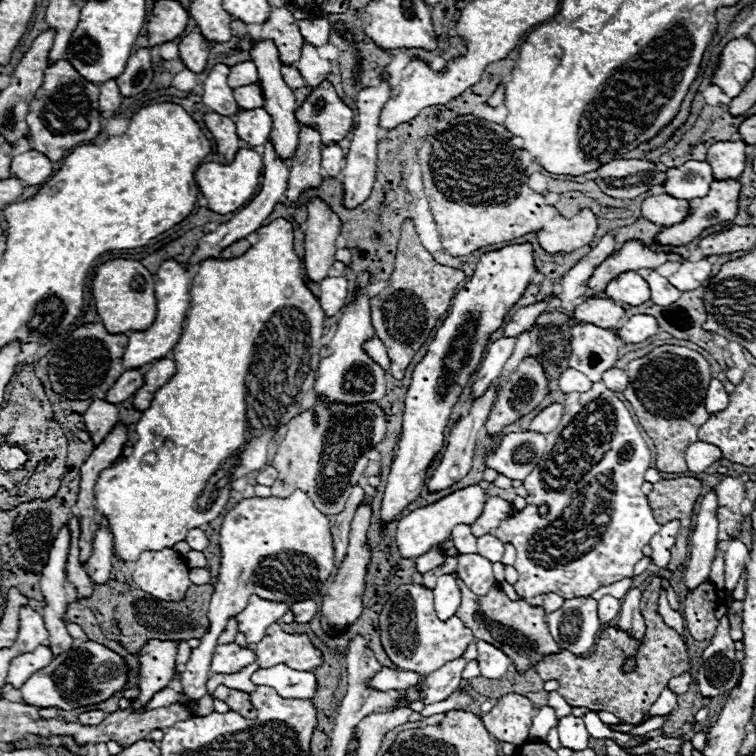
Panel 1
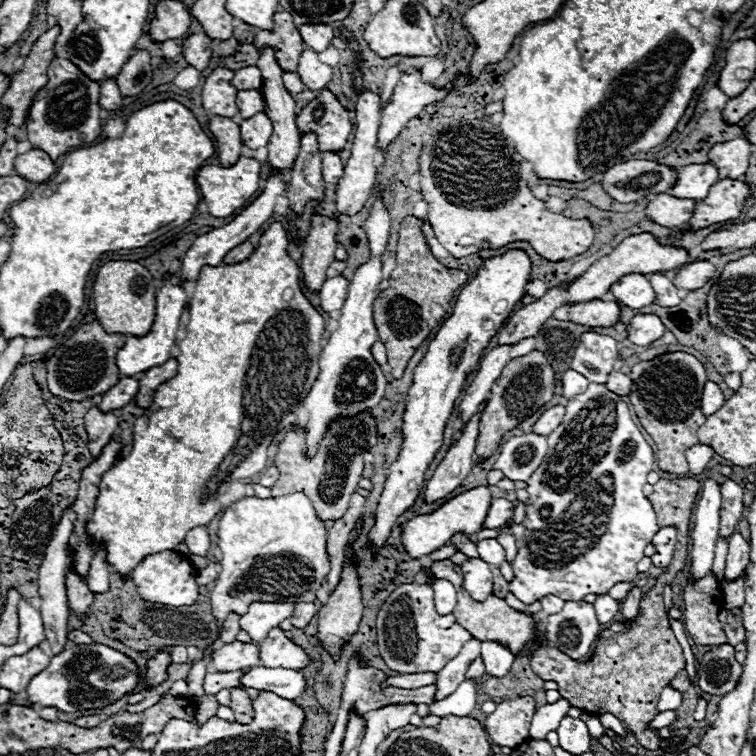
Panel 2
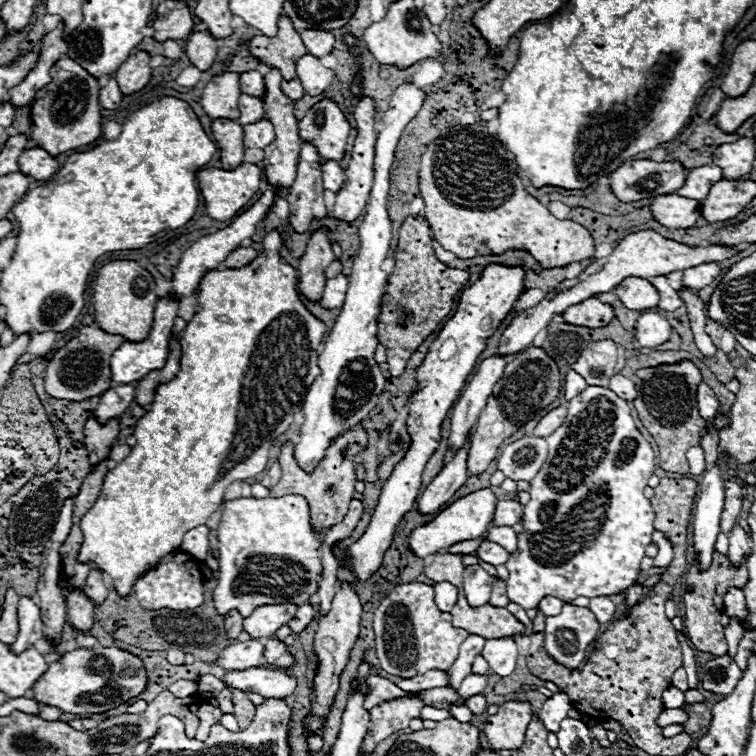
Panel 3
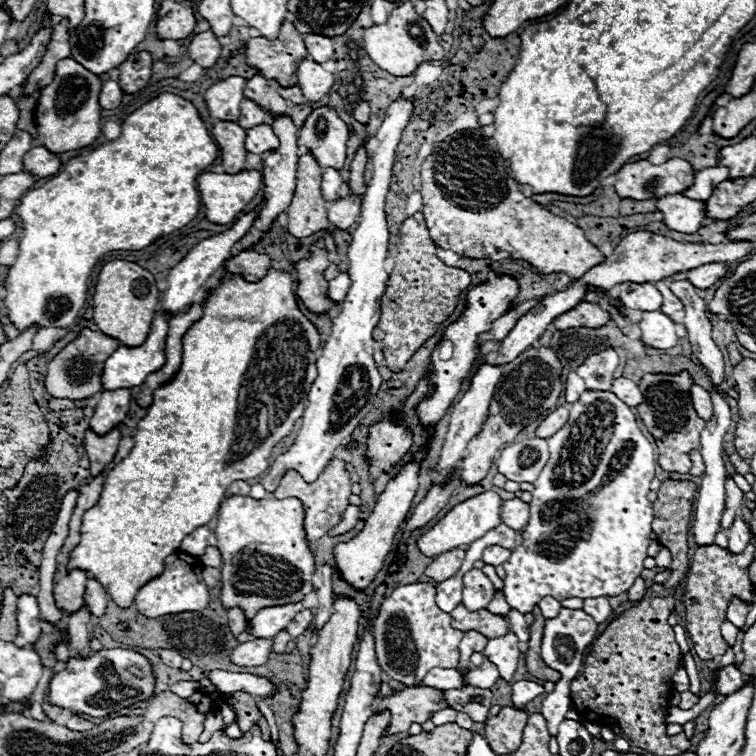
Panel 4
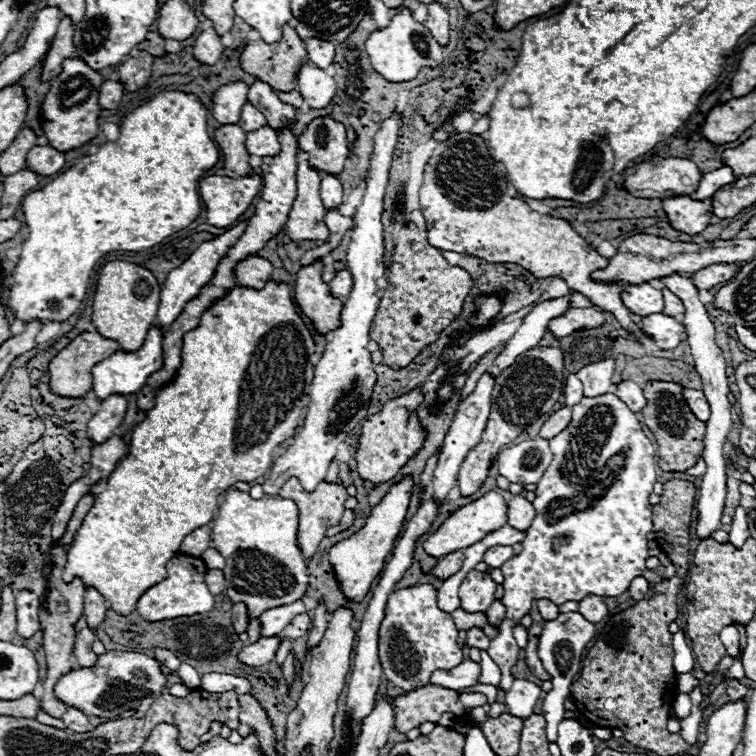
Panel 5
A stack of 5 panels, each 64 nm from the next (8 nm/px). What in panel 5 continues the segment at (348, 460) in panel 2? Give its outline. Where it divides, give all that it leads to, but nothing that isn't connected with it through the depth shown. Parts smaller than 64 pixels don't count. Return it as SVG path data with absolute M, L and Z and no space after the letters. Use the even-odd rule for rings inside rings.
M292 476L292 478L288 478L288 480L284 482L284 486L280 488L278 496L280 496L280 498L296 500L296 504L298 504L298 508L300 508L300 516L302 516L302 524L298 526L298 536L300 536L302 552L306 552L306 558L310 558L310 556L316 552L320 540L326 536L326 530L340 522L340 518L342 518L342 514L344 514L344 510L346 510L346 508L344 508L344 502L346 502L346 498L348 498L348 492L346 492L346 486L344 486L344 484L328 484L328 482L320 482L314 492L306 492L306 490L302 488L300 480Z

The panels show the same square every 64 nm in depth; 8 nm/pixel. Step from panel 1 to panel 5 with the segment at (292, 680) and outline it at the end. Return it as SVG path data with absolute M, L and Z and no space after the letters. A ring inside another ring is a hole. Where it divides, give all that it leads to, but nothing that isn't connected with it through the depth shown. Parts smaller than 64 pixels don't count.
M220 672L204 674L200 688L206 692L236 692L236 694L250 694L252 692L252 684L248 678L220 674Z

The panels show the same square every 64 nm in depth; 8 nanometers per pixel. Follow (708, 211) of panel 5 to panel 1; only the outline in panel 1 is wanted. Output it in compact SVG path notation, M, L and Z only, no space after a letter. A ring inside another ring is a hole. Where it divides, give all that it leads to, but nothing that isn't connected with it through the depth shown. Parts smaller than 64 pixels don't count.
M658 194L658 196L646 198L642 202L640 210L642 210L642 218L646 218L658 226L670 226L670 224L682 222L688 216L690 206L686 200Z

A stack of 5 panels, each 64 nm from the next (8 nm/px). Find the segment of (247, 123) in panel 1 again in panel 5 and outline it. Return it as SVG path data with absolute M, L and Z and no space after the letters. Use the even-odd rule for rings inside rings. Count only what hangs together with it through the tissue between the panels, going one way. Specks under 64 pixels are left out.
M262 126L254 132L246 132L246 148L254 156L276 156L280 152L280 142L270 126Z

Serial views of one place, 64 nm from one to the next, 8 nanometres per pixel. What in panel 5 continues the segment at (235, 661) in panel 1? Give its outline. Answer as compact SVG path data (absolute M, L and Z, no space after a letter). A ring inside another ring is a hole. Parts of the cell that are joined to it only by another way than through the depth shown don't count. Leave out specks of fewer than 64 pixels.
M274 636L270 640L258 640L254 644L248 644L244 646L240 652L238 652L238 660L242 664L248 664L248 666L264 666L268 664L270 660L274 660L274 652L280 644L280 636Z

